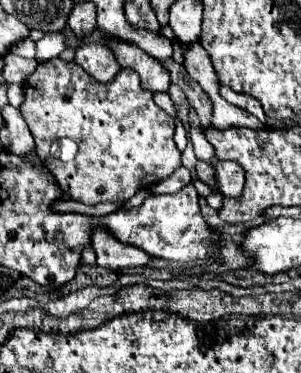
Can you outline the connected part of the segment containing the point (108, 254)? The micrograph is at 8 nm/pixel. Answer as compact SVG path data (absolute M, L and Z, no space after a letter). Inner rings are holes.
M95 229L93 249L97 253L97 265L109 271L123 267L147 267L151 263L151 255L115 241L115 237L109 237L109 233L103 233L103 229Z

